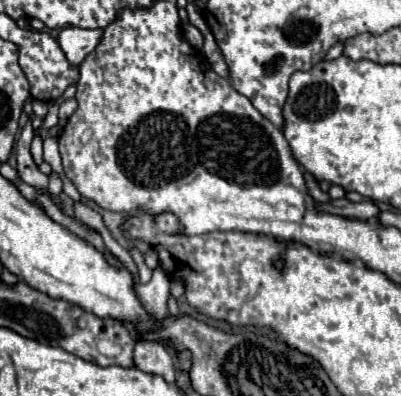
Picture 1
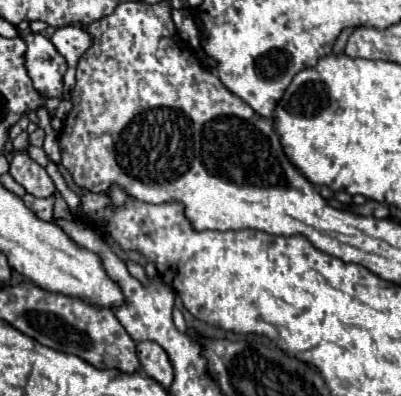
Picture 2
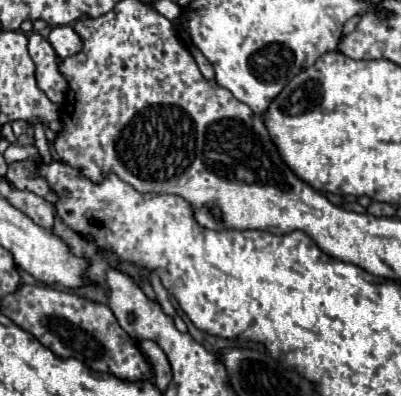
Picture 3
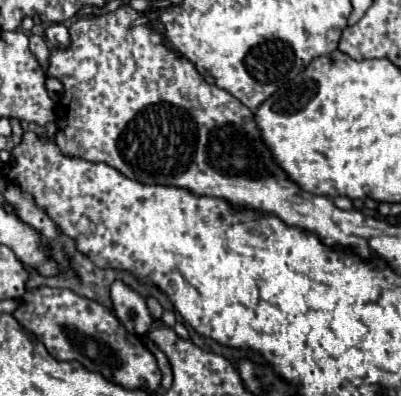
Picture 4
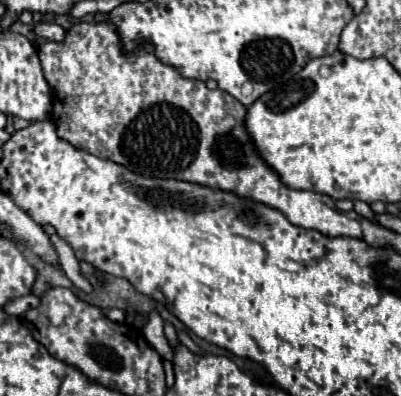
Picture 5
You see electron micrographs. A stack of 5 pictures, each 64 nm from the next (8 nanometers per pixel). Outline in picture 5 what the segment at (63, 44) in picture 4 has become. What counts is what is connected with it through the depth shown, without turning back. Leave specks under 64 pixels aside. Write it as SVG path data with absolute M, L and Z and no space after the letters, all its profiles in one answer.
M42 22L42 24L38 24L38 26L36 26L36 34L38 34L40 38L52 40L52 42L62 42L64 36L66 36L64 28L58 26L58 24L54 24L54 22Z

